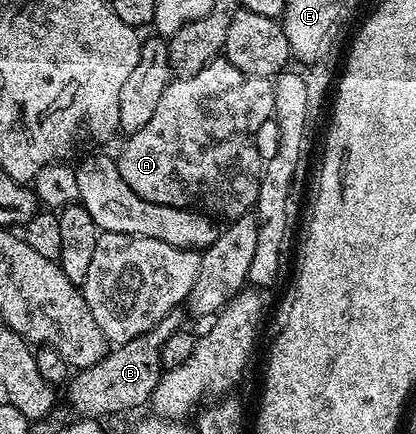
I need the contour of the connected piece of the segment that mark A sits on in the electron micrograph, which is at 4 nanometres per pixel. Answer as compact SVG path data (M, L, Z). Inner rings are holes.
M217 56L203 66L198 72L176 76L169 81L167 88L162 92L162 100L158 100L158 108L154 108L154 116L150 116L150 121L142 124L138 132L134 132L127 139L128 143L124 146L124 151L118 154L118 165L122 180L140 198L150 200L154 204L166 204L167 206L182 206L185 208L196 208L200 206L216 206L218 213L224 220L241 218L242 215L249 213L256 205L256 196L260 187L260 176L262 173L262 157L260 158L260 146L256 143L256 137L260 134L260 129L264 125L269 125L270 119L274 114L274 86L269 79L250 76L238 68L234 68L227 58Z

